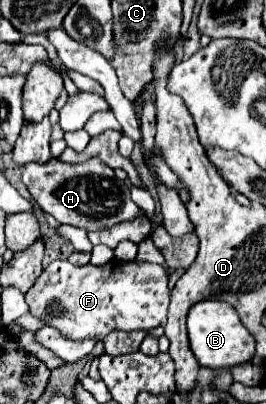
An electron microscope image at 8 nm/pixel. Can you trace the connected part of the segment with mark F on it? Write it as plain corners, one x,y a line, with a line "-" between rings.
112,259
106,265
74,267
70,261
52,261
26,293
30,313
56,327
66,339
104,341
112,331
146,331
164,323
170,303
168,275
158,263

